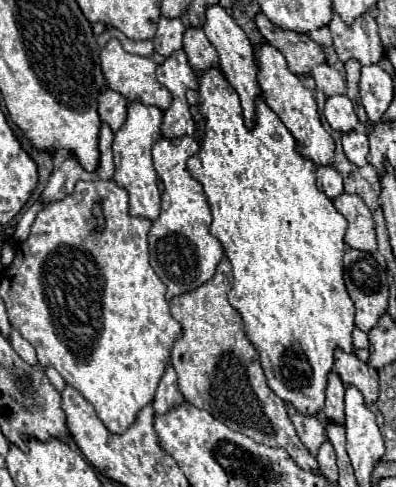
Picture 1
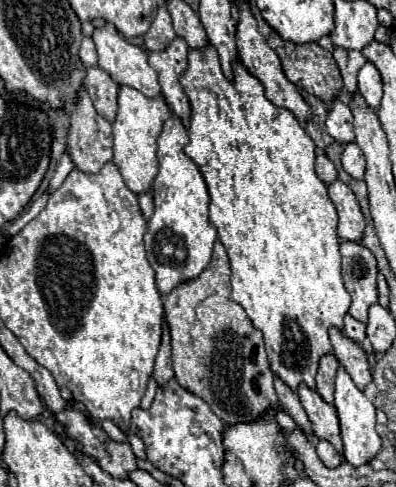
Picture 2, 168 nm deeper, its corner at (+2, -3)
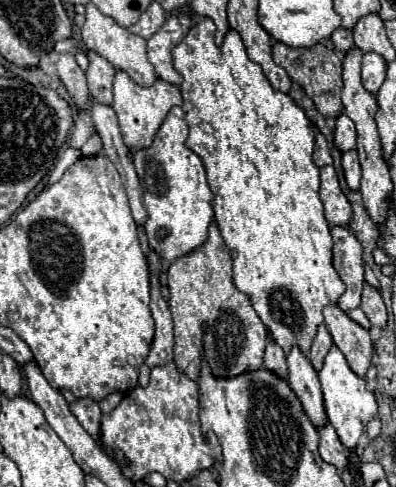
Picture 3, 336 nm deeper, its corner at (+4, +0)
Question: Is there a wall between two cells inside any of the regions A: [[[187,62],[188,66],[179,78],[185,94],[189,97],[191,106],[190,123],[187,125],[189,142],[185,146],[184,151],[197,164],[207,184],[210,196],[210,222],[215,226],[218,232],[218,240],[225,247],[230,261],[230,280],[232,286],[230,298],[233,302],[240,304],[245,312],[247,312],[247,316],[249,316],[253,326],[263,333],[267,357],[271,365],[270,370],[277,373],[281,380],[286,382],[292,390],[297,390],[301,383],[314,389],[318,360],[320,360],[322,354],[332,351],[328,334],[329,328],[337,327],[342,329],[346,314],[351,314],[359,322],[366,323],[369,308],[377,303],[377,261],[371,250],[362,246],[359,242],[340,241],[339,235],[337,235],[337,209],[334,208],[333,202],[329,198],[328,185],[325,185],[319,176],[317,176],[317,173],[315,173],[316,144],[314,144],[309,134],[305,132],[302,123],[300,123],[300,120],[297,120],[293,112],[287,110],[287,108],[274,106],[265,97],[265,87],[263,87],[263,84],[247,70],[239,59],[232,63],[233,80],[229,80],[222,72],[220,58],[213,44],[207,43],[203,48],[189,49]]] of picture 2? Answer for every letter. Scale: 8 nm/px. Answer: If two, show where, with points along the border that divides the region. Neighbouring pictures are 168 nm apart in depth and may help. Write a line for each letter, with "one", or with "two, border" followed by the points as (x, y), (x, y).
A: two, border (340, 241), (341, 276), (343, 285), (351, 299), (348, 313)

